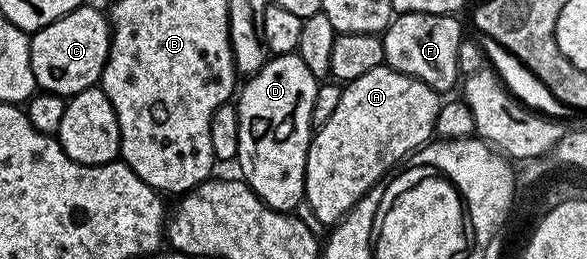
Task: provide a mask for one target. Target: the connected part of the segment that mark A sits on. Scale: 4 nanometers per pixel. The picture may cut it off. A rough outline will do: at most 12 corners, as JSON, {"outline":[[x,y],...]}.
{"outline":[[385,64],[313,131],[304,202],[341,222],[431,141],[439,91]]}

